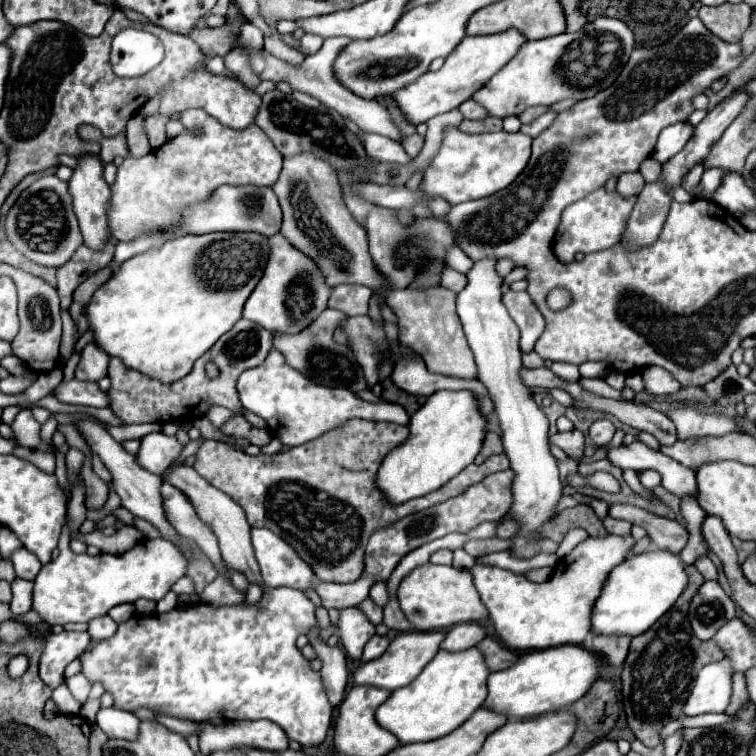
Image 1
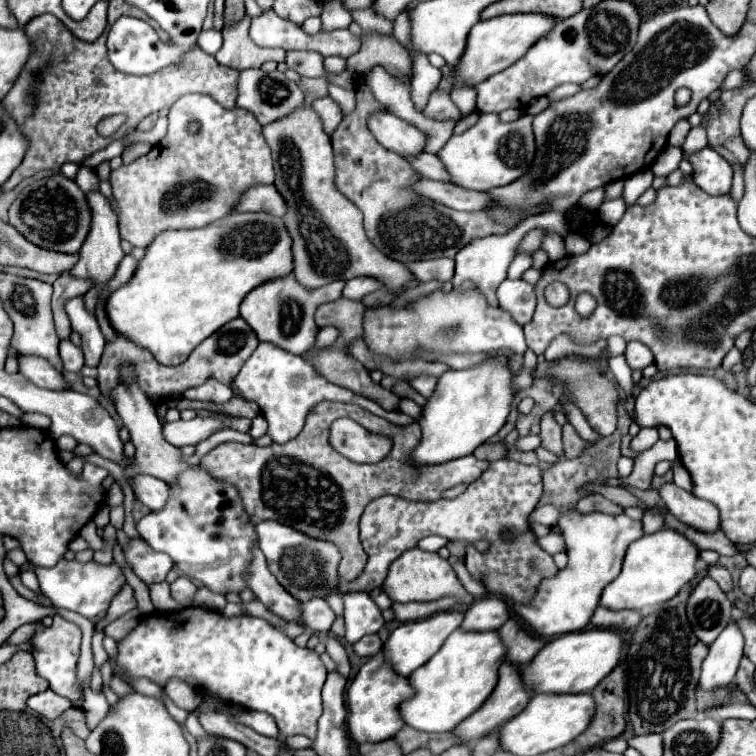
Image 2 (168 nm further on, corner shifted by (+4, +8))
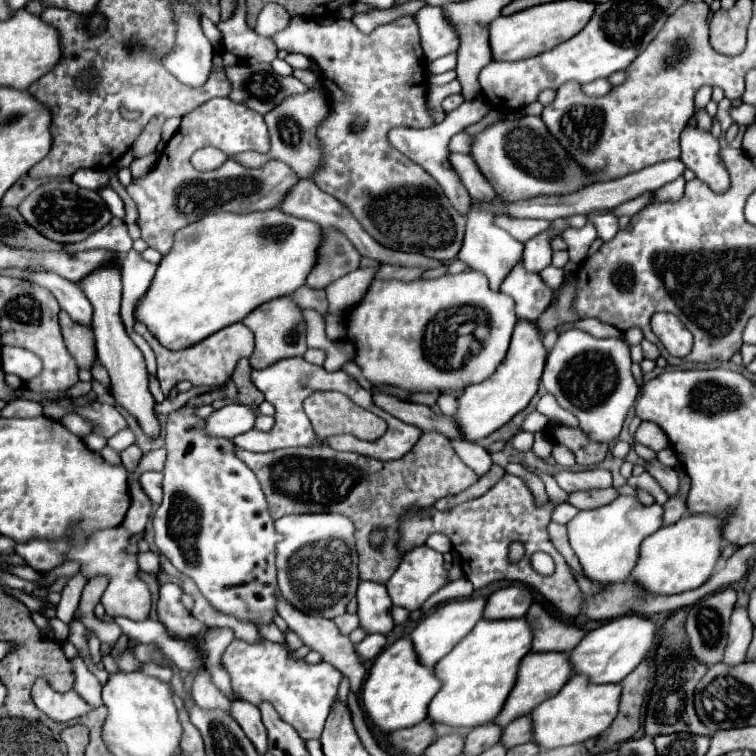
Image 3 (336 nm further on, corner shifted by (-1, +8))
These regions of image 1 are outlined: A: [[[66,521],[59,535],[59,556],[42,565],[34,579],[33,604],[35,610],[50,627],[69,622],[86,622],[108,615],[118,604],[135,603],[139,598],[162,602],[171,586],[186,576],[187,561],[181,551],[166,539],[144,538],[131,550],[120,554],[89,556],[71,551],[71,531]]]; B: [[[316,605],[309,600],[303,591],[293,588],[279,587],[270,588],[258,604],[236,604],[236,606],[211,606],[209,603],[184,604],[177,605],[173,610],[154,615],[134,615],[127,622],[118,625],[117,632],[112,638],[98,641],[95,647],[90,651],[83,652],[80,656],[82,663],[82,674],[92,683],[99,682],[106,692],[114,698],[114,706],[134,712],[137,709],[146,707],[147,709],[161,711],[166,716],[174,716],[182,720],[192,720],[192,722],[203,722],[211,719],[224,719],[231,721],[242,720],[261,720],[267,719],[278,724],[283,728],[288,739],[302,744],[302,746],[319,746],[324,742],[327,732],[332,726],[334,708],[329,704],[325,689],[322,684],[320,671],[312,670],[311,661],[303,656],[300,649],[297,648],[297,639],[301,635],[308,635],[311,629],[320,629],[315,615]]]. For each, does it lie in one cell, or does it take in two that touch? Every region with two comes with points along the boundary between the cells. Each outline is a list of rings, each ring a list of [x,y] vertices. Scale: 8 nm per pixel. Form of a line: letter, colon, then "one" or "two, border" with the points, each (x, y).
A: one
B: one

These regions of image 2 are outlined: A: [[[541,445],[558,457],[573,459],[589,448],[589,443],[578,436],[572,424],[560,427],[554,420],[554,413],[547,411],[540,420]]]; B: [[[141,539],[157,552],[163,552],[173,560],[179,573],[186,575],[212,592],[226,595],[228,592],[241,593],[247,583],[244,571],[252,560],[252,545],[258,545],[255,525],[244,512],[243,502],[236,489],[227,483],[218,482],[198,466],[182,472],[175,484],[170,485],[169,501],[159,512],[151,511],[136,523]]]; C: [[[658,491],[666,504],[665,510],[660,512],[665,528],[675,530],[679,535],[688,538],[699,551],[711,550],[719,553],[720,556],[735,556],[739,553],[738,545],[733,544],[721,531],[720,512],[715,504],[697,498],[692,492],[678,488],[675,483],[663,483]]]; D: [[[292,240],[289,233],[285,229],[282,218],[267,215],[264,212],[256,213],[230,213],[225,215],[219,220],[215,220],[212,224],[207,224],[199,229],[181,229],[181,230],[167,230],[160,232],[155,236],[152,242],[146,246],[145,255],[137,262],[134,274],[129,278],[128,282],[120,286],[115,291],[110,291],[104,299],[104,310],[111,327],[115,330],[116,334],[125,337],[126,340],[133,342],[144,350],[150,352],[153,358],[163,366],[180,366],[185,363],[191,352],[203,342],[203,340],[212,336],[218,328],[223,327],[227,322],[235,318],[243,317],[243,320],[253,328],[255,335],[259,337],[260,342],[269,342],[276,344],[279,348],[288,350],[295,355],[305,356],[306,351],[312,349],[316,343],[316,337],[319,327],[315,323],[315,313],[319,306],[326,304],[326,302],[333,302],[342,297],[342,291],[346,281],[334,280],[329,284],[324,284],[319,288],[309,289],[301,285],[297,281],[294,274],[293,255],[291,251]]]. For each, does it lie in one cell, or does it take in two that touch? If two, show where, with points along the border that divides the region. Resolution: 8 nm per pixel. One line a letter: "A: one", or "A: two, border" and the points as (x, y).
A: two, border (562, 427), (561, 443), (564, 456)
B: one
C: two, border (665, 510), (670, 511), (678, 519), (696, 529), (713, 532), (720, 531)
D: two, border (293, 271), (291, 270), (284, 275), (267, 279), (256, 285), (240, 302), (240, 314)

